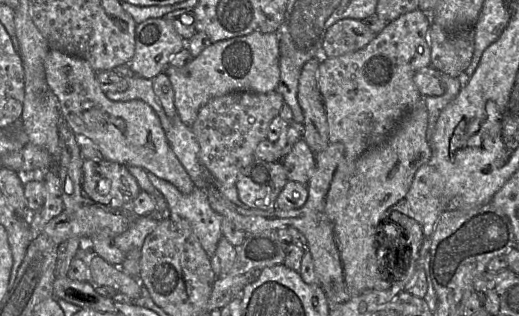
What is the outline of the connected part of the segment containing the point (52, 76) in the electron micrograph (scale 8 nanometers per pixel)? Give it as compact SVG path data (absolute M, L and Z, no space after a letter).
M49 49L44 60L45 81L57 98L61 116L83 142L94 145L103 159L141 167L189 194L194 184L173 153L154 110L144 101L111 101L101 90L96 71L79 57Z

